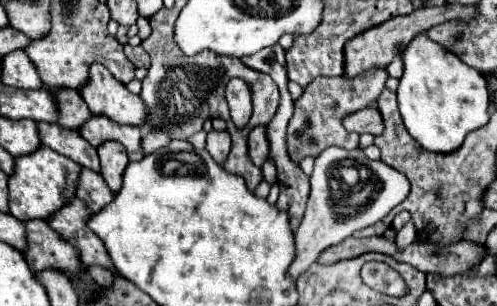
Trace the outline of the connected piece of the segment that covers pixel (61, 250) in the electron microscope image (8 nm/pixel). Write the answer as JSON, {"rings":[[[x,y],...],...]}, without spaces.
{"rings":[[[25,220],[23,226],[27,230],[27,250],[23,256],[31,270],[55,268],[67,274],[79,274],[83,270],[77,250],[61,240],[43,220]]]}

